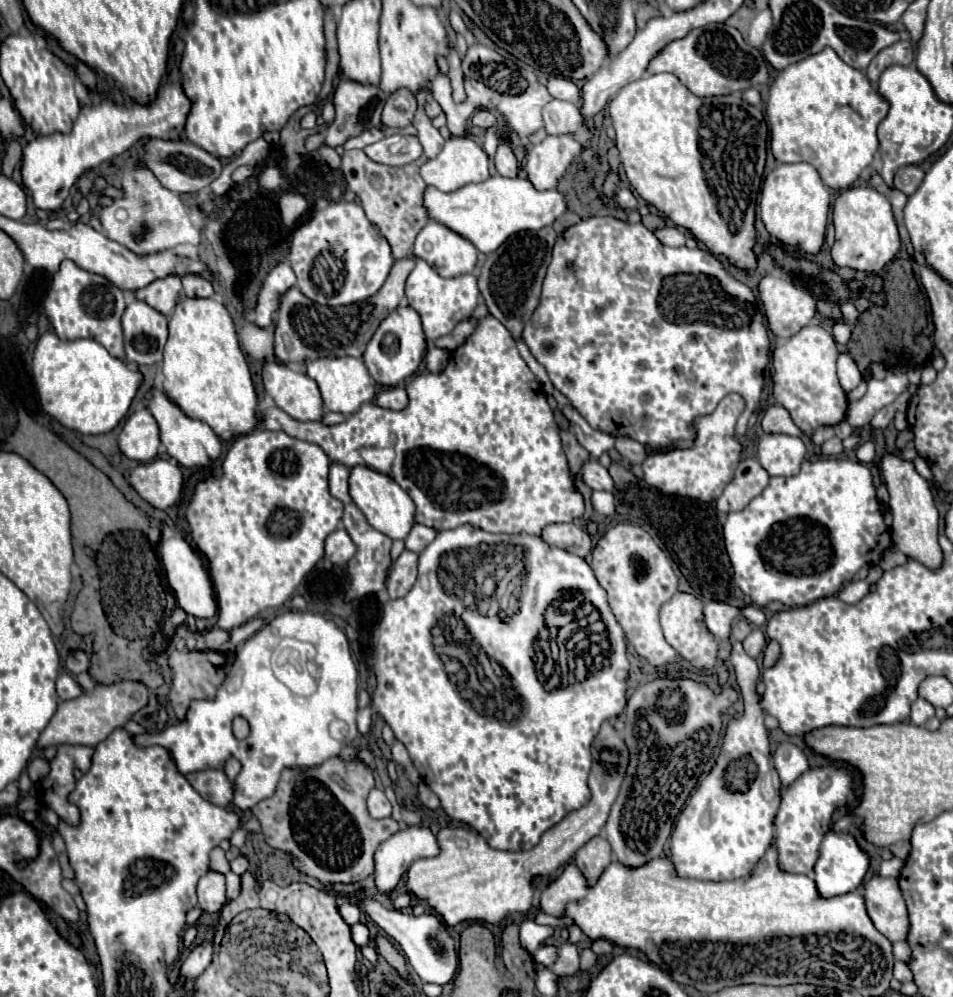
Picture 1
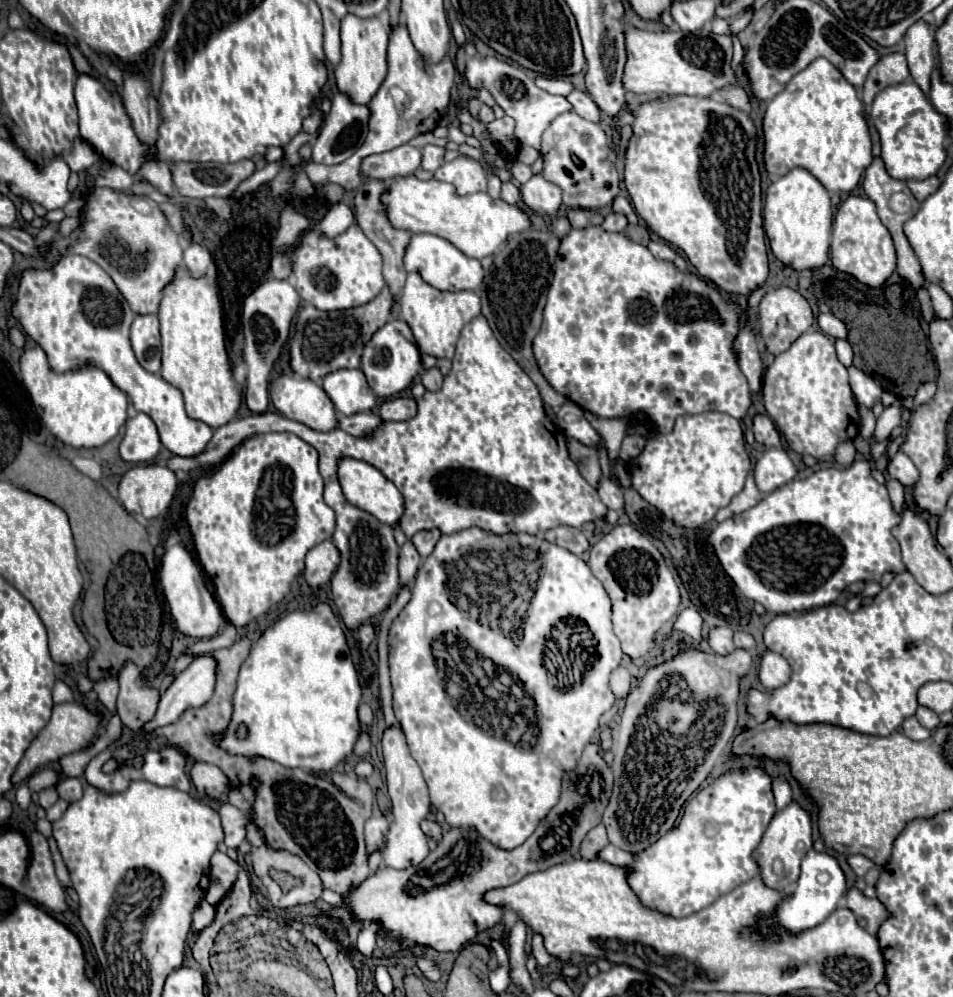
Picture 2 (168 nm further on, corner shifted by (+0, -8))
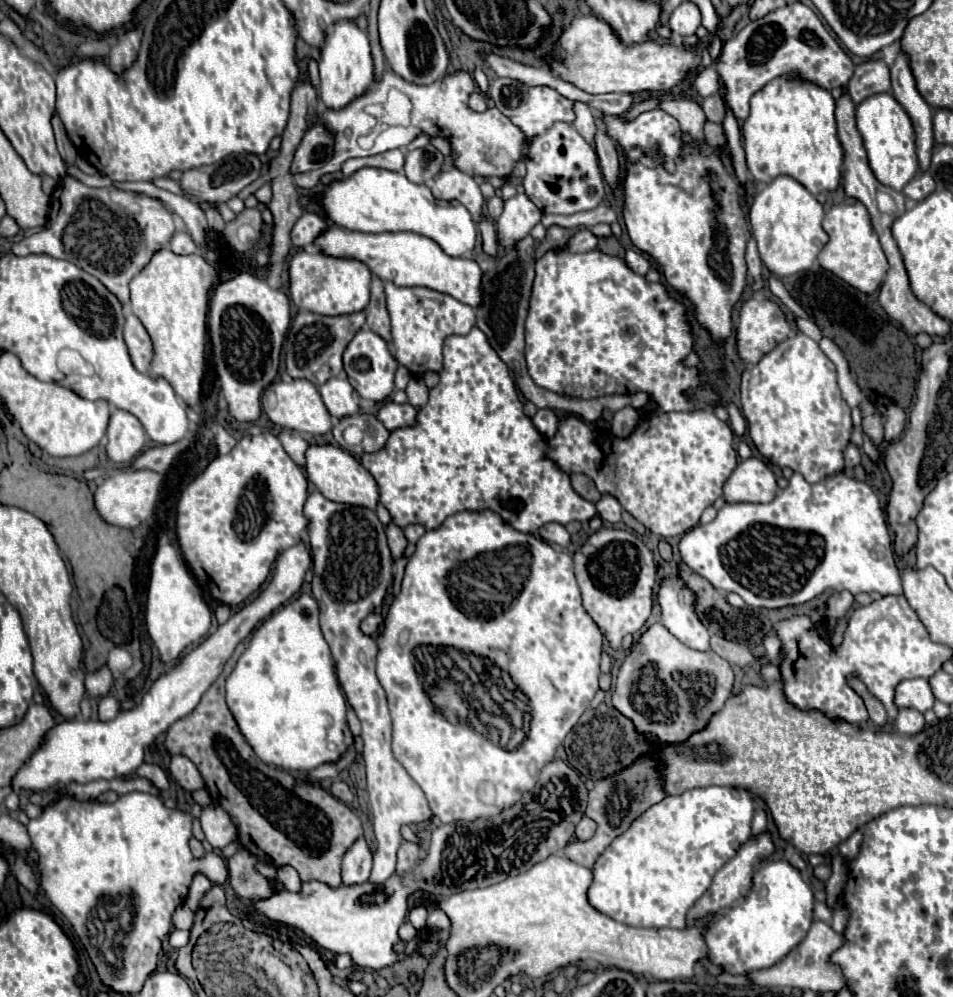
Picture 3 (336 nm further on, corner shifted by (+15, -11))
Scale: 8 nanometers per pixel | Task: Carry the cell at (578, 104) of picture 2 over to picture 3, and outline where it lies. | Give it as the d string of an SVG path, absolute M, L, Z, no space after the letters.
M575 102L573 104L573 112L575 112L575 130L585 136L585 140L589 140L589 144L593 144L593 132L595 132L595 124L593 124L593 112L587 104L583 102Z

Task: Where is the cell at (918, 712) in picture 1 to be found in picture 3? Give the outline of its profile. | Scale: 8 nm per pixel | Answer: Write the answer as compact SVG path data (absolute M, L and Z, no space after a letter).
M901 708L899 710L899 716L895 720L895 728L901 732L901 734L907 734L907 736L913 736L917 732L921 732L925 726L925 718L921 712L913 710L913 708Z

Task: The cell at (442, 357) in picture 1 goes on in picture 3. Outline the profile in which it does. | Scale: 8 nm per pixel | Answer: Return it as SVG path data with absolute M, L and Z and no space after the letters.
M411 378L407 388L405 388L407 396L409 396L409 404L415 406L415 408L421 408L425 406L427 402L427 394L429 394L429 388L425 386L425 382L421 378Z

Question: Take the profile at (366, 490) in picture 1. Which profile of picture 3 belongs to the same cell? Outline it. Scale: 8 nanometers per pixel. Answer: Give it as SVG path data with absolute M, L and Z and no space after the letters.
M311 446L307 450L307 478L319 488L319 492L333 502L349 504L349 506L361 506L375 510L379 502L379 486L375 478L343 448L339 446Z

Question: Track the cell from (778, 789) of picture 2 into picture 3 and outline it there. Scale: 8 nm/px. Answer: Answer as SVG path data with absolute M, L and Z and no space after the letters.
M759 808L755 812L755 818L753 818L753 824L751 824L751 830L753 830L753 836L757 836L759 832L763 832L767 828L767 812L763 808Z

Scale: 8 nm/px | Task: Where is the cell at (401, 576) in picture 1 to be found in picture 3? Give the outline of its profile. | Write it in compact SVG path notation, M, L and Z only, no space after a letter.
M389 524L389 528L387 528L387 544L389 544L393 560L399 560L407 548L407 540L403 536L403 530L397 528L395 524Z

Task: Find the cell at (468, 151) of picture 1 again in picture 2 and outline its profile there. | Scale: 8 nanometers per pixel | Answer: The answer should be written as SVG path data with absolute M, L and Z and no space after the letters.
M458 157L454 161L444 163L436 173L434 179L452 183L458 195L468 195L476 191L486 191L486 171L482 165L470 157Z

